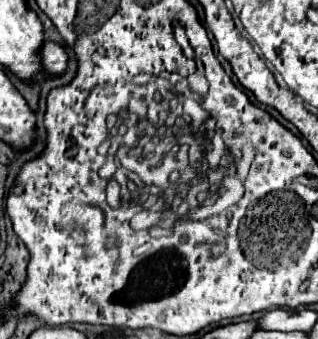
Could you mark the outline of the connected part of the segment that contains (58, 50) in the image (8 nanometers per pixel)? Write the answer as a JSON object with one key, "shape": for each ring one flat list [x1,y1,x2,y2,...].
{"shape":[[46,42,42,46,42,64,48,72,54,72,54,74,62,74,66,72,66,66,68,66,68,54,66,50,56,44,56,42]]}

